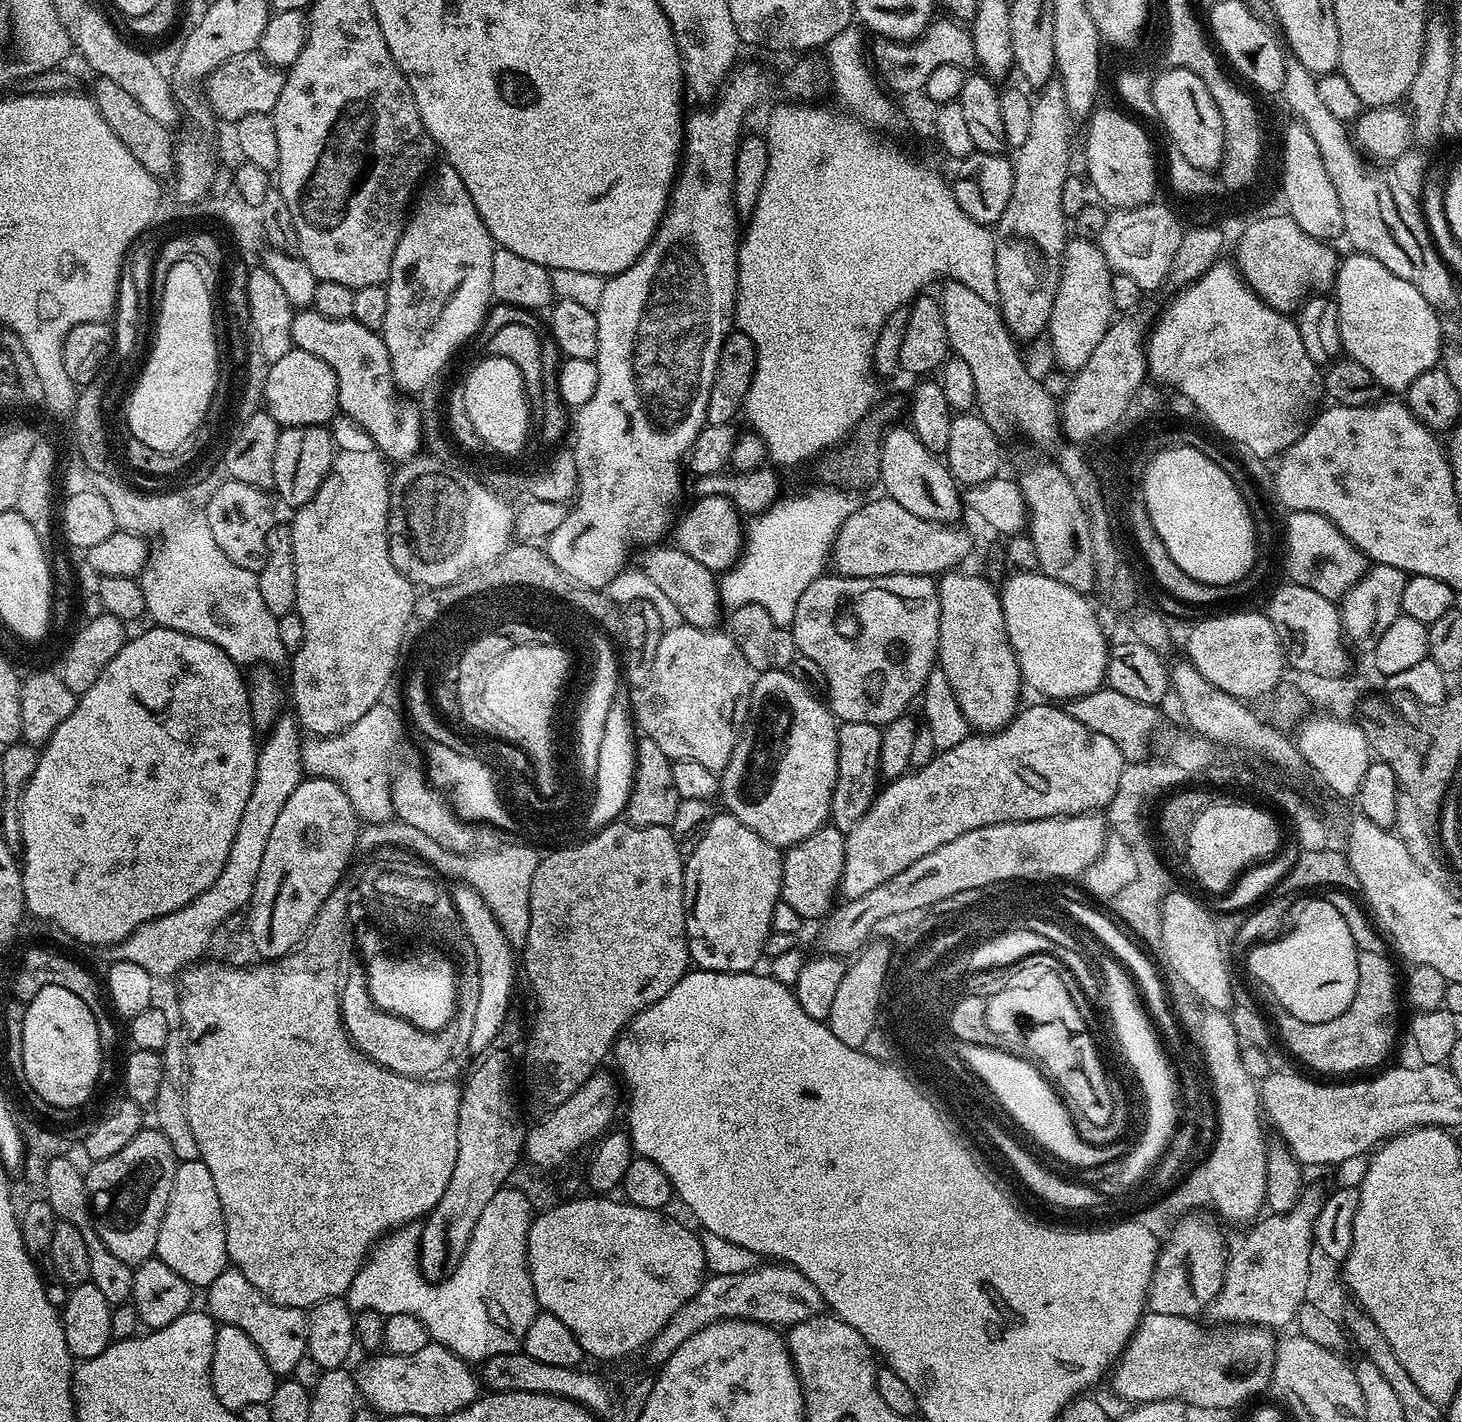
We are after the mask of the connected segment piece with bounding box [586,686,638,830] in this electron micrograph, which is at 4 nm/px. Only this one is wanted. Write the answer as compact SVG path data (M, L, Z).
M624 686L617 687L607 711L605 730L602 735L601 749L598 755L597 778L594 781L596 797L592 800L592 809L587 809L586 824L592 830L599 830L615 821L616 816L628 807L632 779L636 773L636 742L638 739L637 729L634 727L634 700L629 689Z

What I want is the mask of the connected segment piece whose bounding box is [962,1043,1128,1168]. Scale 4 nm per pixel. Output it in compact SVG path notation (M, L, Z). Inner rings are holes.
M962 1043L962 1054L970 1060L970 1064L984 1076L984 1080L998 1090L998 1096L1006 1100L1006 1106L1014 1116L1024 1124L1024 1130L1043 1151L1060 1161L1076 1168L1094 1168L1112 1160L1119 1161L1127 1153L1127 1145L1114 1142L1111 1146L1094 1146L1082 1140L1076 1130L1075 1121L1069 1115L1069 1107L1057 1101L1050 1084L1041 1080L1033 1072L1029 1064L1021 1064L1018 1055L998 1052L997 1047ZM996 1082L1006 1082L1006 1086L996 1086Z

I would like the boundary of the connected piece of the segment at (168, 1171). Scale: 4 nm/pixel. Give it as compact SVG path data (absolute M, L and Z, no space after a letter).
M145 1126L129 1144L118 1150L118 1154L97 1160L91 1165L92 1169L87 1169L84 1181L92 1224L114 1258L122 1258L122 1262L133 1266L153 1259L158 1230L174 1186L177 1163L170 1142L166 1142L155 1127Z

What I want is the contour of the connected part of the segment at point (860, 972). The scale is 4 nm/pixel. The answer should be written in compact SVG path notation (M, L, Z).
M873 942L865 943L858 955L844 970L844 977L838 986L834 1006L830 1006L830 1014L826 1021L828 1029L838 1038L838 1042L846 1042L846 1046L856 1048L866 1043L866 1036L872 1028L877 1027L878 1013L882 1008L882 997L886 992L886 981L889 975L884 971L884 962L887 952L883 946Z

